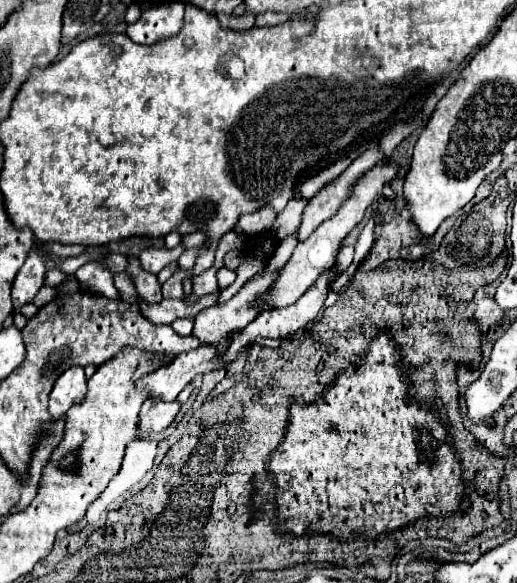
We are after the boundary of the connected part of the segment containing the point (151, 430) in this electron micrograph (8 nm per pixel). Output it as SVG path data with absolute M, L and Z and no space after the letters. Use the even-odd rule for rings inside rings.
M157 398L145 400L137 422L137 436L151 436L163 432L175 420L179 408L181 406L177 402L163 402Z

